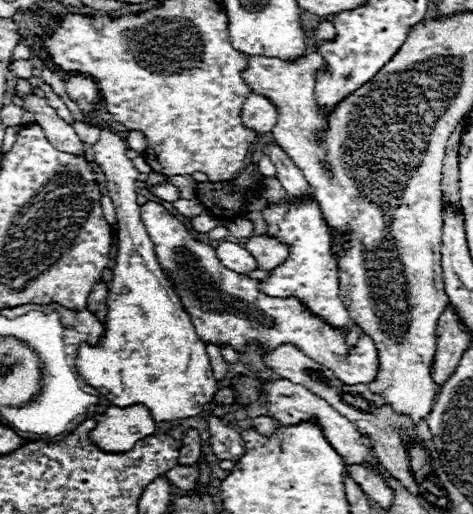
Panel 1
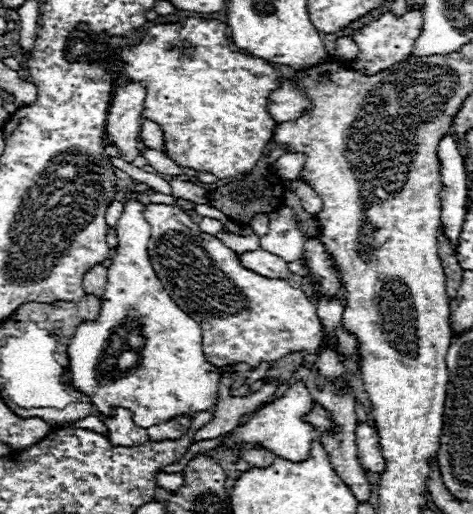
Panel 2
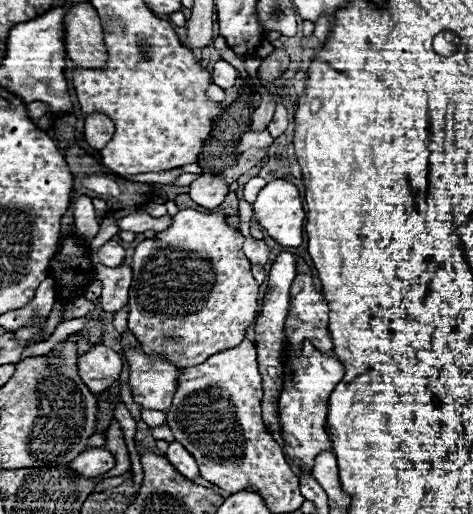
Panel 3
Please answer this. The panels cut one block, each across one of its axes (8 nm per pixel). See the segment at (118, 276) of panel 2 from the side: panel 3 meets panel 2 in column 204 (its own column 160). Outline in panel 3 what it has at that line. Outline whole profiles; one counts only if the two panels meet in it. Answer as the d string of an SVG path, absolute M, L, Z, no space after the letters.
M128 350L124 356L130 364L130 388L134 400L142 408L170 408L180 368L142 350Z

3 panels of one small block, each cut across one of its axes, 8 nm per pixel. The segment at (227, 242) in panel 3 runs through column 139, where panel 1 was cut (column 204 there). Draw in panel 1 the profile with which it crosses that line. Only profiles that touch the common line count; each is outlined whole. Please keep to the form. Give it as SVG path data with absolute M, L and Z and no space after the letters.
M142 204L140 216L148 228L148 236L152 236L156 256L166 276L172 280L172 286L190 314L196 334L202 342L214 342L218 346L228 342L236 350L244 350L256 342L262 342L268 348L294 344L318 364L332 368L332 372L336 372L344 384L370 384L376 380L378 350L370 336L364 334L354 346L352 354L348 354L340 332L328 326L324 320L312 316L296 298L270 298L258 290L258 280L224 268L218 262L214 248L194 240L190 232L176 220L176 216L172 216L162 204Z

